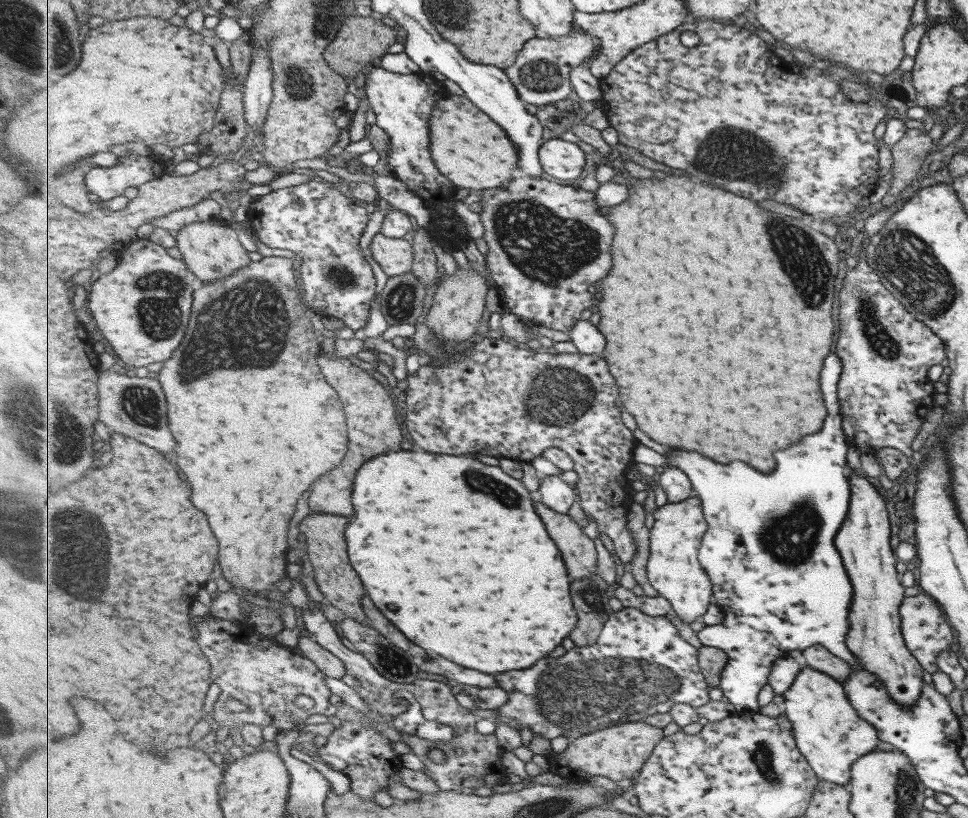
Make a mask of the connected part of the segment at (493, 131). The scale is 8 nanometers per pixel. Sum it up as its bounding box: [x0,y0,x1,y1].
[432,94,523,191]

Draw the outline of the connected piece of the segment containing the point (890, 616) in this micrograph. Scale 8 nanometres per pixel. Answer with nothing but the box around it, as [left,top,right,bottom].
[834,471,923,708]

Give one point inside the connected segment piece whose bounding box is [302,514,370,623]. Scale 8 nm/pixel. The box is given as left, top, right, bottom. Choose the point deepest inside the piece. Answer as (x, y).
(341, 584)

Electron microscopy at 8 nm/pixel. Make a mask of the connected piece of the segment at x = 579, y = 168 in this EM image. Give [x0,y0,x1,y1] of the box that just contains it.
[541,138,590,183]

